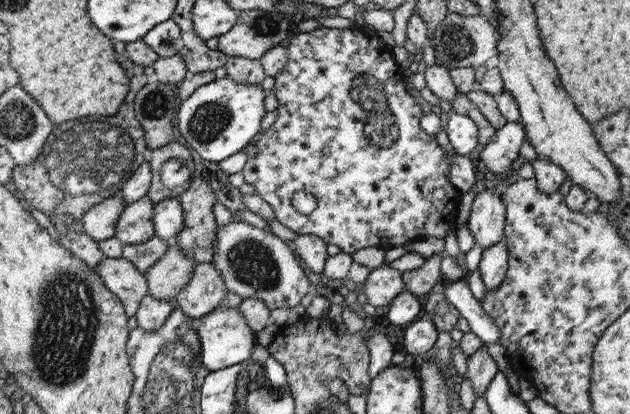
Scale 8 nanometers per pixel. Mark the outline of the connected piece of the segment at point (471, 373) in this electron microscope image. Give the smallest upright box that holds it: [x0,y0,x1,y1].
[464,345,497,397]

